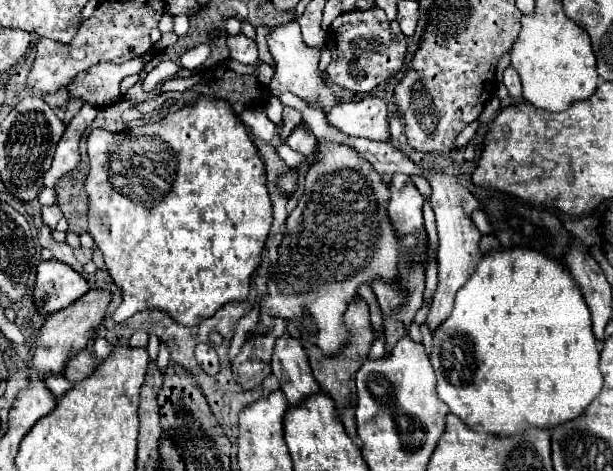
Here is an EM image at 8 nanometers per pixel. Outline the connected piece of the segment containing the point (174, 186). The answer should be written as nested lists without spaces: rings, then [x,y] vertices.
[[[199,96],[197,104],[181,108],[163,118],[163,138],[157,136],[135,136],[133,130],[111,134],[103,128],[95,128],[87,138],[87,152],[91,160],[91,172],[87,176],[87,194],[89,194],[89,234],[93,236],[97,248],[105,256],[107,272],[111,274],[113,282],[121,288],[123,304],[113,312],[113,320],[125,322],[129,316],[141,310],[157,308],[167,312],[175,322],[183,326],[197,326],[203,318],[213,316],[223,304],[227,302],[241,302],[249,296],[249,280],[255,268],[261,264],[261,252],[269,234],[269,226],[273,220],[273,208],[269,200],[269,192],[265,186],[265,166],[263,160],[251,142],[245,124],[235,118],[231,106],[227,102],[219,102],[213,98]]]

